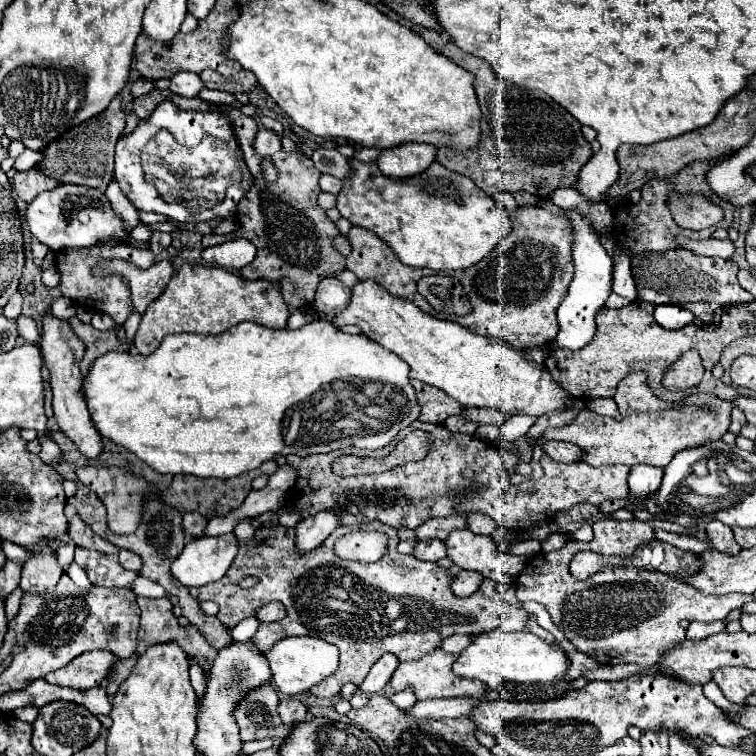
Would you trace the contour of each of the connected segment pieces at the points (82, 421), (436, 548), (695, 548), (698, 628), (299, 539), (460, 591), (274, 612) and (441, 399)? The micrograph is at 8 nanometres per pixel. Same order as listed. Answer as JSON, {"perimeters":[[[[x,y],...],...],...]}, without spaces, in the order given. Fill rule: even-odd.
{"perimeters":[[[[52,314],[42,316],[42,338],[40,350],[46,368],[50,370],[50,386],[54,392],[54,418],[60,430],[78,446],[78,450],[88,458],[98,458],[102,452],[102,440],[98,430],[92,426],[92,418],[88,414],[88,406],[84,404],[84,394],[80,390],[82,376],[80,376],[80,360],[84,356],[84,342],[76,338],[74,330],[70,328],[68,320],[60,320]]],[[[418,540],[416,548],[412,550],[412,556],[416,560],[438,562],[440,558],[446,556],[446,546],[444,546],[442,540]]],[[[659,528],[655,529],[654,533],[656,539],[696,554],[701,554],[707,549],[711,548],[708,542],[699,540],[694,536],[686,534],[680,535]]],[[[692,622],[688,632],[686,632],[686,638],[688,640],[702,640],[702,638],[708,638],[712,634],[718,634],[718,632],[724,632],[726,630],[726,624],[724,622],[712,622],[712,624],[700,624],[700,622]]],[[[318,512],[312,518],[302,520],[296,526],[296,548],[300,554],[306,554],[318,548],[332,532],[338,528],[338,516],[332,512]]],[[[458,572],[454,576],[454,580],[450,582],[450,590],[456,594],[456,596],[470,596],[474,594],[478,588],[480,588],[480,582],[484,578],[478,574],[478,572]]],[[[270,602],[268,606],[260,608],[260,612],[258,612],[258,618],[260,620],[266,620],[266,622],[278,621],[285,616],[285,608],[284,606],[280,606],[280,602]]],[[[415,379],[410,382],[416,388],[416,396],[422,408],[422,422],[444,422],[448,416],[460,416],[466,410],[466,406],[460,406],[460,402],[444,394],[440,388]]]]}

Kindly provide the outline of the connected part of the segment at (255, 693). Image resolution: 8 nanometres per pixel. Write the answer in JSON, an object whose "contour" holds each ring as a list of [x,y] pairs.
{"contour":[[[266,684],[258,690],[252,690],[234,710],[234,716],[240,726],[240,736],[244,742],[262,740],[262,738],[280,738],[284,740],[290,734],[290,728],[278,716],[276,690]]]}

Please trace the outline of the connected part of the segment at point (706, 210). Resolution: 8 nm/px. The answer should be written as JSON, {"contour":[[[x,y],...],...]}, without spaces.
{"contour":[[[669,194],[668,208],[676,224],[690,230],[702,230],[718,224],[724,216],[720,206],[710,204],[701,194]]]}

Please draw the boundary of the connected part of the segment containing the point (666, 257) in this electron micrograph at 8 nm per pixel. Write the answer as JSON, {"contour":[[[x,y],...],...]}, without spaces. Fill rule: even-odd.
{"contour":[[[674,248],[664,254],[644,254],[640,258],[632,258],[632,278],[636,282],[640,300],[652,304],[668,302],[682,306],[702,322],[710,322],[716,308],[752,302],[752,294],[740,288],[736,280],[736,272],[738,266],[730,260],[696,256],[682,248]]]}

